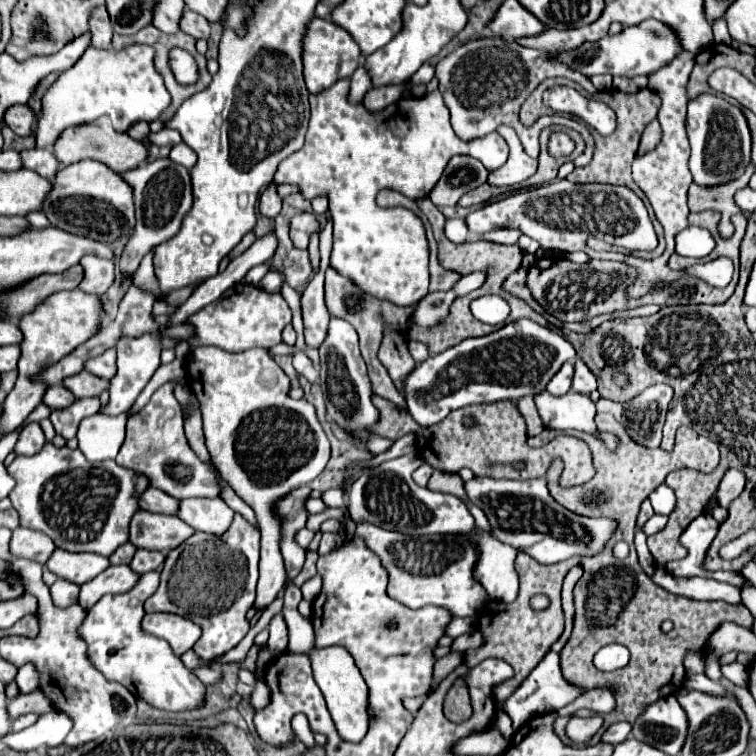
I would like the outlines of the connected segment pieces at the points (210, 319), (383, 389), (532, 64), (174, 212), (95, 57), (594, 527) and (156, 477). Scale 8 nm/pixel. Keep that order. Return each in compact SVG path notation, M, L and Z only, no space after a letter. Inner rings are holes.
M236 283L230 291L226 291L226 295L222 295L222 299L216 299L210 307L198 311L198 315L190 315L190 319L186 319L186 323L194 327L194 335L186 341L192 349L206 345L218 345L228 351L274 347L282 341L282 329L290 321L292 311L280 293L266 293L254 285Z
M326 269L326 307L328 307L328 313L332 317L344 319L344 321L348 321L356 329L356 333L360 337L362 357L364 357L364 361L368 365L368 375L370 375L370 381L374 385L374 393L384 397L384 399L388 399L388 401L392 401L396 407L407 409L404 397L394 387L388 371L378 361L376 353L378 353L378 347L380 347L380 341L382 341L382 331L386 327L404 331L406 325L408 325L408 317L412 313L412 307L398 307L394 303L370 297L370 295L362 293L350 279L342 279L342 275L338 275L334 269Z
M476 37L466 41L464 45L456 47L454 51L450 51L438 65L436 65L436 79L438 79L438 91L442 93L444 101L448 103L450 115L452 115L452 127L456 131L456 135L464 141L482 137L486 133L496 131L496 127L500 123L512 125L522 141L524 151L530 157L538 157L540 153L540 131L544 127L550 125L562 125L568 129L574 129L582 135L586 149L580 157L574 159L576 167L584 167L590 163L592 159L592 151L594 151L594 139L588 133L586 125L576 123L568 117L562 115L554 115L554 117L542 117L538 119L532 127L524 127L522 123L518 123L518 111L522 107L522 103L526 101L526 97L544 81L550 77L566 77L576 81L580 87L584 89L596 89L582 73L570 69L566 63L558 63L558 59L554 59L550 53L542 53L530 47L522 47L512 39L504 39L504 37Z
M156 159L150 163L144 163L128 173L122 175L134 189L134 203L136 203L136 229L130 237L124 253L120 255L120 271L126 275L132 275L142 257L156 245L164 243L166 239L174 237L180 231L182 219L190 211L192 205L192 183L190 173L186 167L170 161L170 159Z
M130 45L122 51L100 51L96 47L88 47L88 51L78 59L74 67L64 71L58 81L46 91L42 99L42 115L38 117L38 127L36 127L36 147L40 149L52 149L58 135L66 127L82 125L82 123L92 123L102 115L110 115L112 125L116 131L128 131L134 123L138 121L154 121L158 115L170 105L170 93L164 87L162 75L154 67L154 49L148 45Z
M474 477L464 481L464 491L476 503L492 525L492 535L512 547L532 555L538 563L550 565L566 561L574 555L598 555L616 531L616 521L610 517L582 517L552 499L546 479L512 481L494 477Z
M172 379L156 389L150 403L132 415L126 425L126 439L120 447L120 453L116 457L118 465L132 467L140 473L146 473L150 479L150 485L166 491L168 495L176 499L188 499L188 497L218 497L220 487L210 471L210 467L198 459L198 455L190 449L186 435L184 435L184 423L182 423L182 409L180 403L174 397L174 387L184 385L184 379ZM166 411L174 411L172 417L166 417Z

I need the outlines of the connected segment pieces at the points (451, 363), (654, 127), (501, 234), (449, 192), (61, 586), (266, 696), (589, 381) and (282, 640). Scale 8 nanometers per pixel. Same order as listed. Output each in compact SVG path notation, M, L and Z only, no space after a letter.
M518 319L504 325L502 329L486 335L484 339L462 341L456 347L446 349L440 355L428 357L424 363L416 365L408 381L408 409L418 425L436 425L446 419L454 409L474 405L474 403L494 403L494 401L518 401L526 395L538 395L546 389L550 379L566 361L576 361L574 347L556 331L540 327L530 319Z
M652 121L652 123L646 127L644 135L642 135L638 155L644 155L646 151L652 151L652 149L658 145L658 135L662 135L662 131L660 131L660 123L658 123L658 121Z
M498 229L498 231L490 231L486 235L480 235L480 239L486 241L494 241L494 243L504 243L504 245L514 245L518 243L522 231L514 231L514 229Z
M456 155L450 159L444 175L430 191L430 199L434 205L456 205L466 191L484 185L486 179L488 171L478 159Z
M58 579L56 583L50 585L50 595L52 595L52 601L56 607L76 605L78 593L80 593L80 587L70 583L70 581L64 581L64 579Z
M258 679L256 685L254 685L254 691L250 693L250 705L252 705L254 713L258 713L258 711L262 711L268 703L270 703L270 691L268 691L268 687L264 685L264 681Z
M578 361L576 365L576 375L574 375L574 391L578 393L584 393L584 395L590 395L594 389L596 389L596 377L592 375L592 371Z
M276 613L270 621L270 639L268 639L268 647L270 647L270 653L272 657L276 657L278 653L282 653L282 649L286 649L286 643L288 643L288 627L284 623L284 617L280 613Z

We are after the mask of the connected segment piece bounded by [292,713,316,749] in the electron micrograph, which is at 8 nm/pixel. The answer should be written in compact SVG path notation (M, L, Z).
M298 713L298 715L292 717L292 729L298 735L298 739L306 745L306 749L312 749L316 745L314 735L312 735L312 731L308 727L308 719L306 719L304 713Z

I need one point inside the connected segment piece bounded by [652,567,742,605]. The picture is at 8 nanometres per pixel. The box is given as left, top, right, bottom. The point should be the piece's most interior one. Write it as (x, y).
(696, 588)

